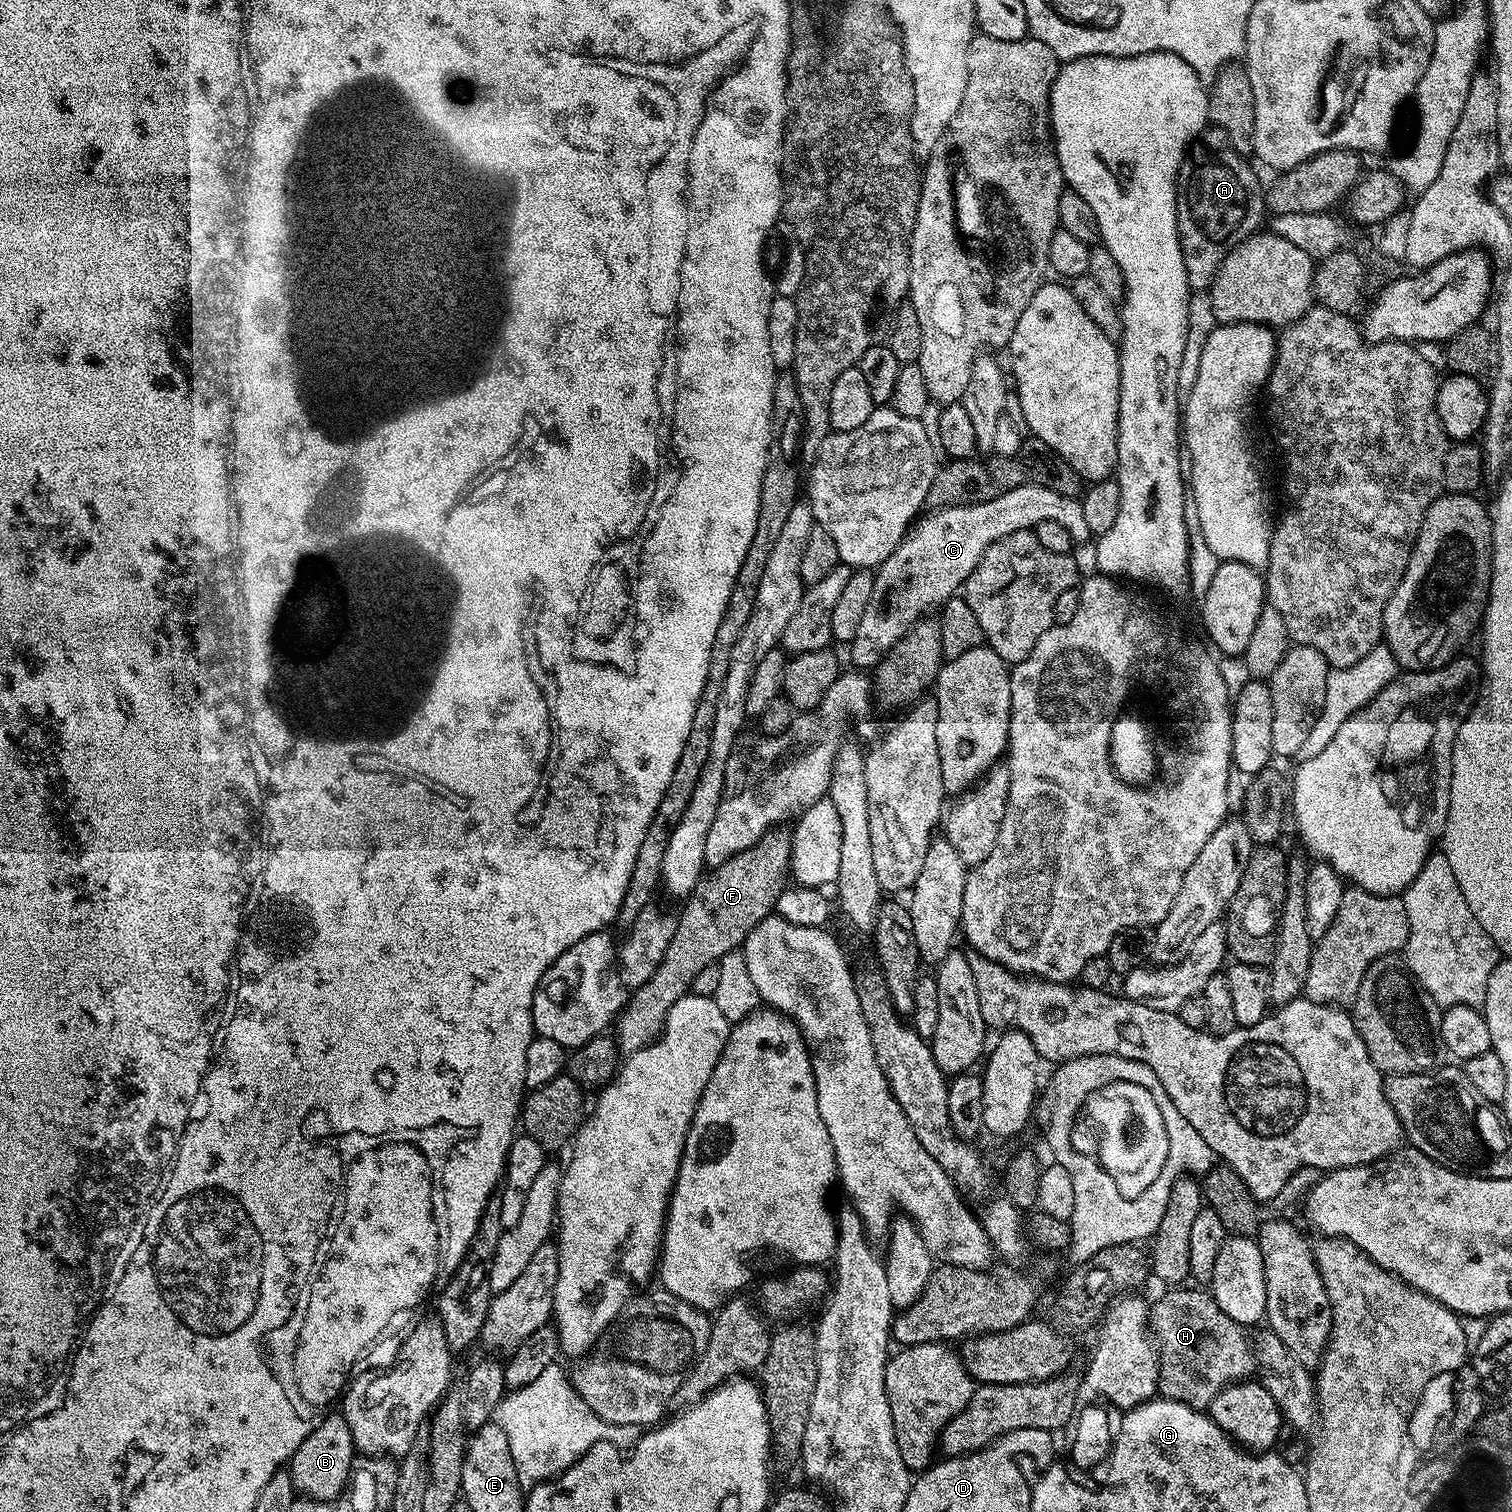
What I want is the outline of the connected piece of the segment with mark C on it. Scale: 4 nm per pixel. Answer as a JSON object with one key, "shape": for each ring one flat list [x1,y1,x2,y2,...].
{"shape":[[1041,484,1014,486,1014,490,1006,490,1006,494,998,498,990,498,990,502,938,508,927,514,929,516,925,515,900,541,890,558,875,569,874,594,870,594,858,634,854,634,850,645,857,669,875,669,896,643,927,617,924,615,931,608,939,609,957,595,978,566,982,554,986,554,994,542,1015,532,1034,530,1038,522,1060,523,1073,542,1090,536,1079,499,1063,496]]}

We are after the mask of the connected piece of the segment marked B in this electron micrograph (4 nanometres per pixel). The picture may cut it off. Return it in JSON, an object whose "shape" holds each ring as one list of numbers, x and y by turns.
{"shape":[[329,1414,316,1427,314,1434,310,1434,310,1438,306,1438,306,1442,302,1442,302,1446,298,1446,298,1450,292,1455,292,1485,301,1497,335,1502,347,1489,357,1456,354,1434,350,1434,350,1422,346,1422,343,1414]]}

